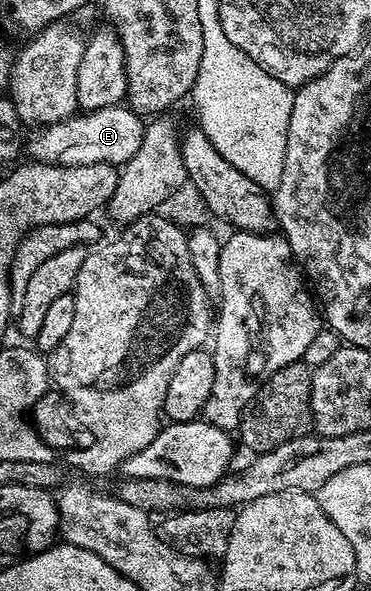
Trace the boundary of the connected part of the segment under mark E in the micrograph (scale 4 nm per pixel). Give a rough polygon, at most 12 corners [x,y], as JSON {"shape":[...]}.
{"shape":[[126,105],[75,113],[28,139],[36,163],[125,165],[146,133]]}

